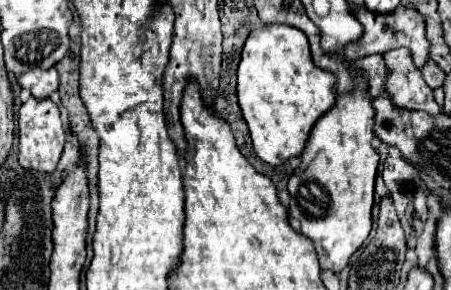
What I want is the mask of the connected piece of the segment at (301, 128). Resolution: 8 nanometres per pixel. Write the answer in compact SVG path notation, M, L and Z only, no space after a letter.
M266 25L264 29L252 31L244 45L238 65L238 103L250 129L254 153L264 163L276 167L290 157L298 157L304 151L314 123L334 107L336 79L334 75L330 75L330 71L322 71L314 65L314 61L310 59L308 39L306 35L302 35L302 31L286 25Z

